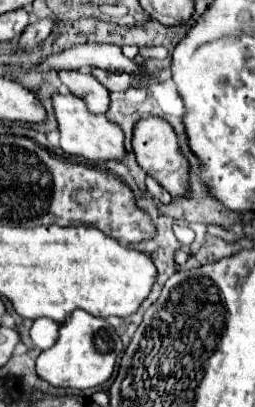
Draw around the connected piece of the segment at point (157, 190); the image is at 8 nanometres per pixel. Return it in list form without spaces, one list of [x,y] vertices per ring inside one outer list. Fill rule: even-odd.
[[[147,176],[147,178],[145,178],[145,184],[147,184],[147,190],[153,194],[153,198],[155,198],[157,202],[167,202],[167,200],[171,200],[171,196],[167,196],[165,188],[163,188],[155,178]]]

